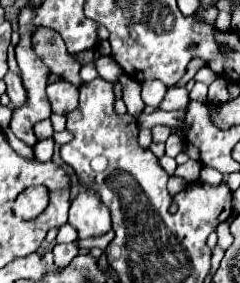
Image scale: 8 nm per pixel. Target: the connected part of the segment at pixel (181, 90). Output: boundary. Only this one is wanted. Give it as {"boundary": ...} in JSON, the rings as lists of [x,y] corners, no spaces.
{"boundary":[[[168,86],[160,108],[165,111],[179,110],[186,107],[188,102],[189,94],[184,86]]]}

